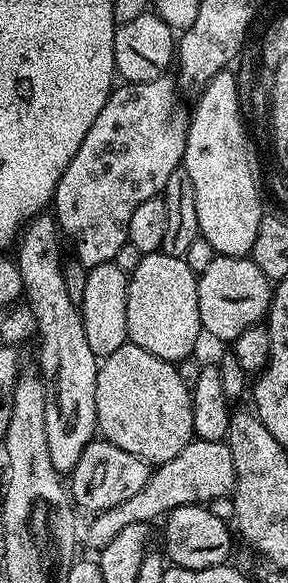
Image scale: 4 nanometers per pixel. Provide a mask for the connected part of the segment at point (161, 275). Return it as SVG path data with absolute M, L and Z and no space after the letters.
M158 251L144 254L139 267L135 267L128 278L128 340L164 361L178 363L192 358L197 340L203 337L197 294L198 274L194 273L184 257L173 257Z

